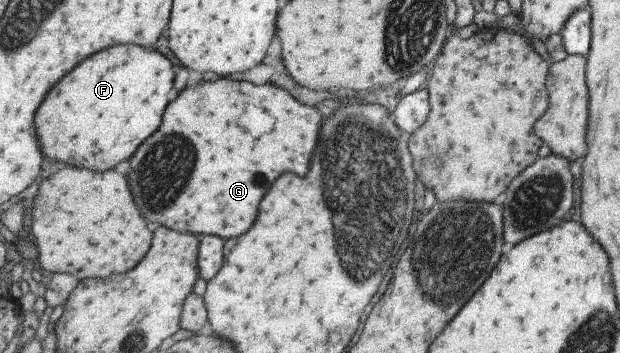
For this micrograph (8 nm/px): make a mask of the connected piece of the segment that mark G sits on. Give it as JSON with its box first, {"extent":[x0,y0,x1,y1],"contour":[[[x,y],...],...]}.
{"extent":[130,77,324,240],"contour":[[[207,77],[207,80],[200,82],[198,86],[186,86],[179,93],[178,100],[174,100],[174,104],[169,104],[169,108],[166,108],[166,110],[170,110],[170,112],[166,112],[162,128],[154,136],[150,136],[150,140],[146,140],[146,144],[142,144],[142,148],[132,158],[130,184],[134,184],[134,196],[138,200],[138,208],[142,208],[142,214],[146,216],[146,222],[156,222],[158,226],[162,224],[168,230],[182,232],[182,234],[196,234],[199,237],[202,235],[220,236],[222,240],[242,236],[254,226],[258,210],[260,210],[260,202],[266,196],[266,192],[272,188],[272,182],[280,178],[280,174],[294,172],[294,174],[304,178],[310,172],[312,158],[314,158],[314,152],[320,144],[322,124],[324,124],[324,114],[320,110],[294,100],[294,96],[290,92],[286,92],[286,90],[274,86],[274,84],[254,86],[254,84],[248,84],[248,82],[234,82],[230,78]]]}

